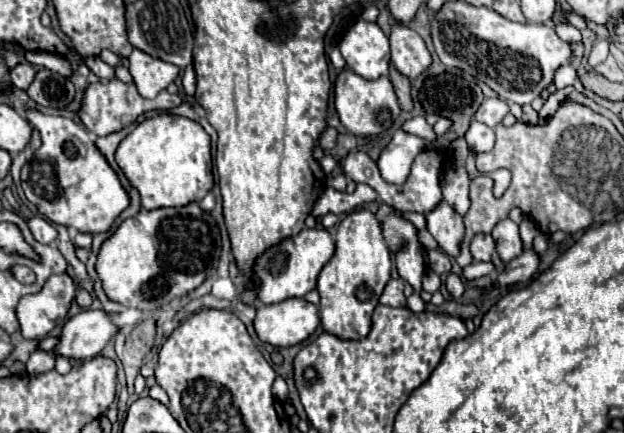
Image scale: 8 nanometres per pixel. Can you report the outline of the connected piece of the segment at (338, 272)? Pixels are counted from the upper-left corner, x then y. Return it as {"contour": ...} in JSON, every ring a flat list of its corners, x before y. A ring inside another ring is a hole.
{"contour":[[358,209,338,225,336,253,324,265,318,277,320,293,320,321,324,331,336,333,342,339,362,339,370,331,370,317,378,305,386,283,390,281,392,261,390,249,384,241,380,221,368,209]]}

